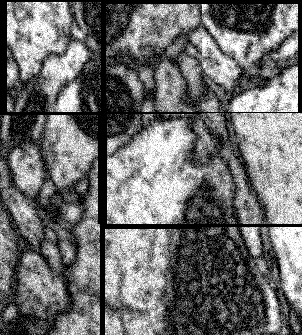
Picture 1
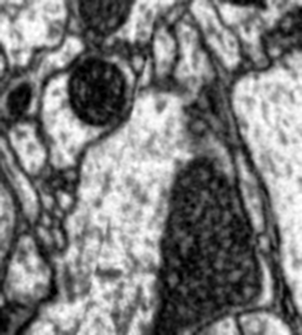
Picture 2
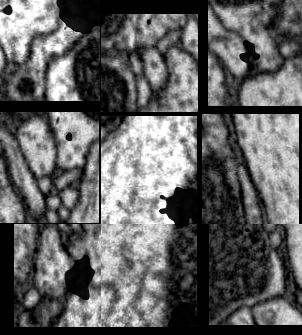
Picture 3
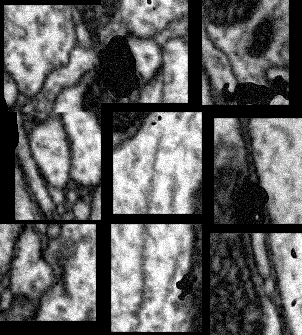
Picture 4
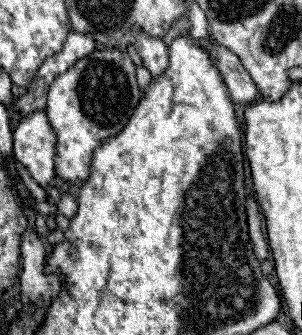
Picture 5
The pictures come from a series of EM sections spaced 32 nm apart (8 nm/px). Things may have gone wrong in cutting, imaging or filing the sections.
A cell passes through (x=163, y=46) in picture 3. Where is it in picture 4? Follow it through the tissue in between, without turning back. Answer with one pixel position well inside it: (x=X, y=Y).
(x=177, y=29)

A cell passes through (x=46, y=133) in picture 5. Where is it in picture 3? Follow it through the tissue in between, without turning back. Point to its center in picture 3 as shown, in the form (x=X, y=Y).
(x=35, y=138)

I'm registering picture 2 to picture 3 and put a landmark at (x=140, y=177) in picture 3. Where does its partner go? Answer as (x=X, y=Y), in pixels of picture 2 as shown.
(x=137, y=161)

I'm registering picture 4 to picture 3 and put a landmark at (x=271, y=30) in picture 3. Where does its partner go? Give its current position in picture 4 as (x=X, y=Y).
(x=254, y=55)

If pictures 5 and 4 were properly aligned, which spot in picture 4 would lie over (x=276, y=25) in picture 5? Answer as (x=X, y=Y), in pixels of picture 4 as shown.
(x=260, y=28)

